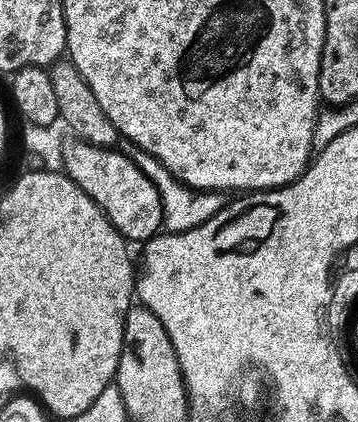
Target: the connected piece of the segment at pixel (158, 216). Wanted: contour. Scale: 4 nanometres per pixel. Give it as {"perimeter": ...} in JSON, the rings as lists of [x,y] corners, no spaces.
{"perimeter":[[[82,142],[68,143],[62,152],[62,171],[109,218],[128,242],[146,242],[163,228],[162,202],[157,187],[125,154],[115,148],[102,148]]]}

